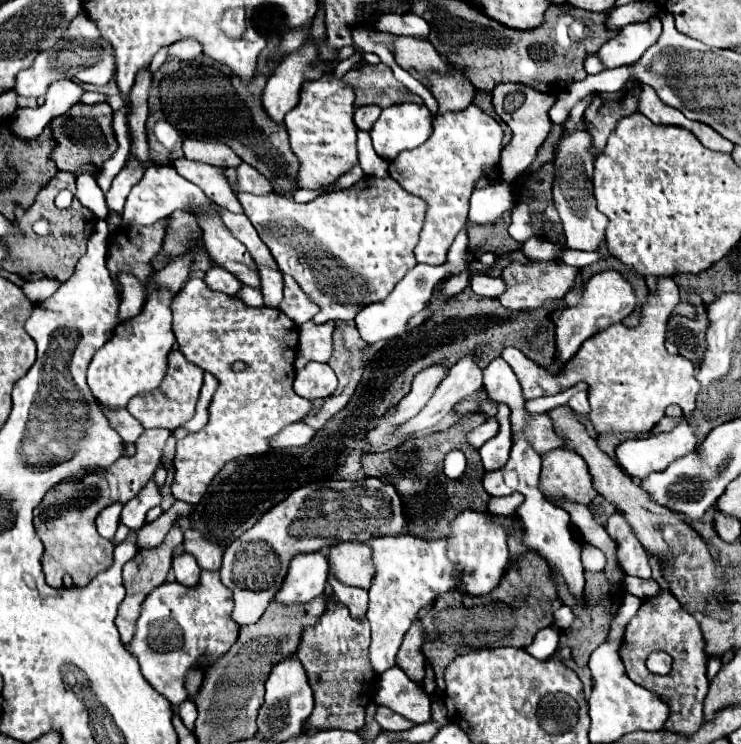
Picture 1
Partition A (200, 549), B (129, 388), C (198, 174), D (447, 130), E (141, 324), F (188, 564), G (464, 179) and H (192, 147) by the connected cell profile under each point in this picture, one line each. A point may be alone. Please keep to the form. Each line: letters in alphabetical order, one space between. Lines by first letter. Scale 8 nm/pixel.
A
B E
C
D G
F
H

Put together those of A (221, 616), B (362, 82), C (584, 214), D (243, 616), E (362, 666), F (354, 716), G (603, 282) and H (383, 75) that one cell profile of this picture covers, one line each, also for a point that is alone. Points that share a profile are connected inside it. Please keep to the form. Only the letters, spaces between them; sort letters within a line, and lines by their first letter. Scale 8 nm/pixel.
A
B H
C
D
E F
G

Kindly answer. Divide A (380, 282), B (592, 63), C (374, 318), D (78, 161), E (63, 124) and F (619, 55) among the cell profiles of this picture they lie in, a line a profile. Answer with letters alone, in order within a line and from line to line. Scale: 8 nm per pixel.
A
B
C
D E
F

